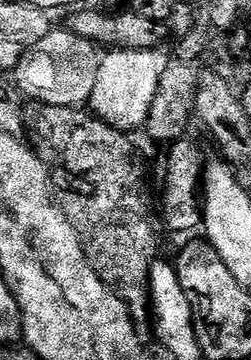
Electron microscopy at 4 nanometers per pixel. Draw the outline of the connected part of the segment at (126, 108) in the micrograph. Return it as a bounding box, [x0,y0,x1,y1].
[89,48,168,134]

